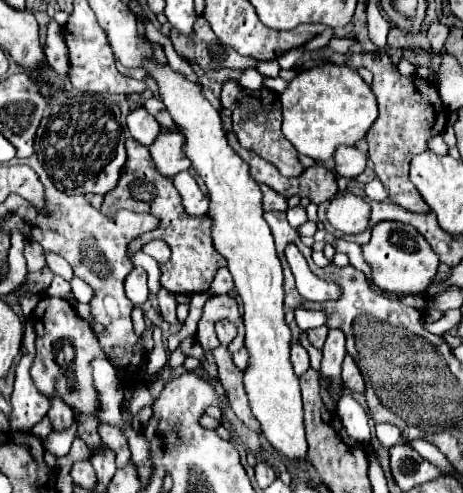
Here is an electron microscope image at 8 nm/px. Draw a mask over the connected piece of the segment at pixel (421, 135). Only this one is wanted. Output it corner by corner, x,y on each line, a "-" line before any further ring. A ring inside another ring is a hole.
384,49
376,51
362,51
354,55
342,55
342,53
332,53
326,59
328,63
344,63
352,69
366,67
374,75
374,93
378,99
378,109
380,117
372,125
372,129
366,135
366,141
370,145
368,157
374,163
376,177
382,181
382,185
388,185
388,193
392,203
400,205
406,211
412,213
430,213
430,207
418,193
418,189
412,185
408,177
408,167
410,161
416,153
424,153
428,149
428,139
434,137
438,131
434,129
436,125
436,109
432,99
440,99
440,93
436,87
430,87
430,79
422,79
418,73
414,75
402,75
398,67
392,63
390,55

